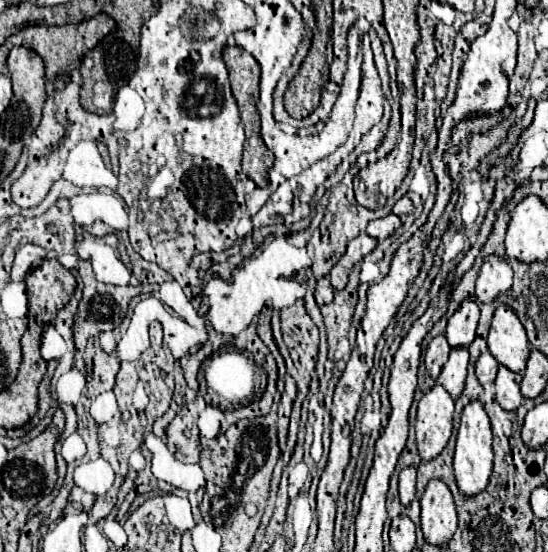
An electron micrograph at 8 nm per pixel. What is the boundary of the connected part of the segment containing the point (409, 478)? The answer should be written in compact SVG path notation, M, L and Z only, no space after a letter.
M405 466L399 472L399 498L403 506L407 506L415 498L415 474L417 474L415 466Z

